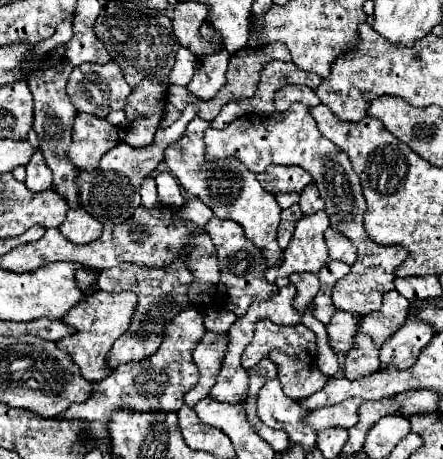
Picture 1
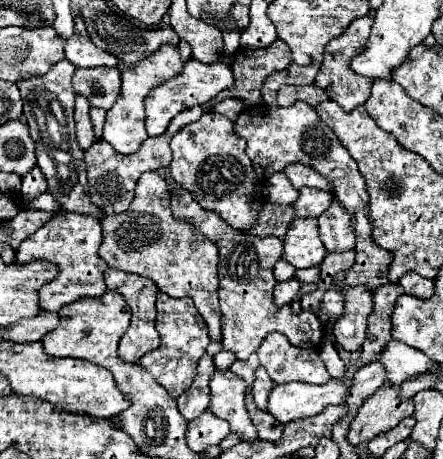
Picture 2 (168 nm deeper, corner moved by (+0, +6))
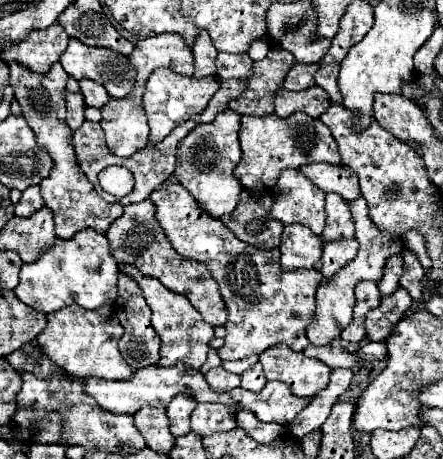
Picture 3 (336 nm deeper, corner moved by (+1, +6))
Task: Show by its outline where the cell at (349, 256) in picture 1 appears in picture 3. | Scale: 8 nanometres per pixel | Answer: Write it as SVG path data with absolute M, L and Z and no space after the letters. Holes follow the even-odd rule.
M326 195L326 227L320 239L324 243L354 239L354 219L348 209L348 201L340 195Z

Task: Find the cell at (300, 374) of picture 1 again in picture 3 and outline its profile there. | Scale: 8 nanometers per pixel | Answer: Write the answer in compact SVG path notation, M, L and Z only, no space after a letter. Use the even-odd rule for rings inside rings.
M288 345L268 347L260 355L260 363L268 381L284 381L298 397L318 395L328 385L328 365L292 351Z

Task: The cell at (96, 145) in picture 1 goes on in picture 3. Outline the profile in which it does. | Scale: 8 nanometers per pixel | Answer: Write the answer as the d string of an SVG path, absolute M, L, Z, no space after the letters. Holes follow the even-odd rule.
M70 79L66 85L66 123L72 131L80 129L80 125L84 123L84 109L86 109L86 103L78 87L78 81Z

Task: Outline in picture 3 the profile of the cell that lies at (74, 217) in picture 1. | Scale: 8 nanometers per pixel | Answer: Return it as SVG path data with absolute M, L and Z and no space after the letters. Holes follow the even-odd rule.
M84 229L72 239L54 239L54 243L40 253L38 261L24 263L14 293L22 303L40 313L52 313L74 303L84 309L96 309L114 303L116 277L118 263L110 255L108 239L102 233Z

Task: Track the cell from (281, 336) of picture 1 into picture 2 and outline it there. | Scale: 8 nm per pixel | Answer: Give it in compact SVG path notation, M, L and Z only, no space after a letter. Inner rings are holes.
M177 187L171 191L171 211L173 217L187 221L195 227L197 233L213 241L219 249L219 285L218 295L220 309L223 311L223 341L227 339L227 351L233 351L237 359L247 359L251 353L255 353L261 345L261 341L269 333L283 333L291 345L295 347L319 347L323 339L323 329L315 313L301 311L293 313L291 309L279 309L273 303L273 265L283 255L283 243L277 237L265 237L257 239L249 233L233 229L229 223L217 217L213 211L205 211L197 201L191 199L191 195Z

